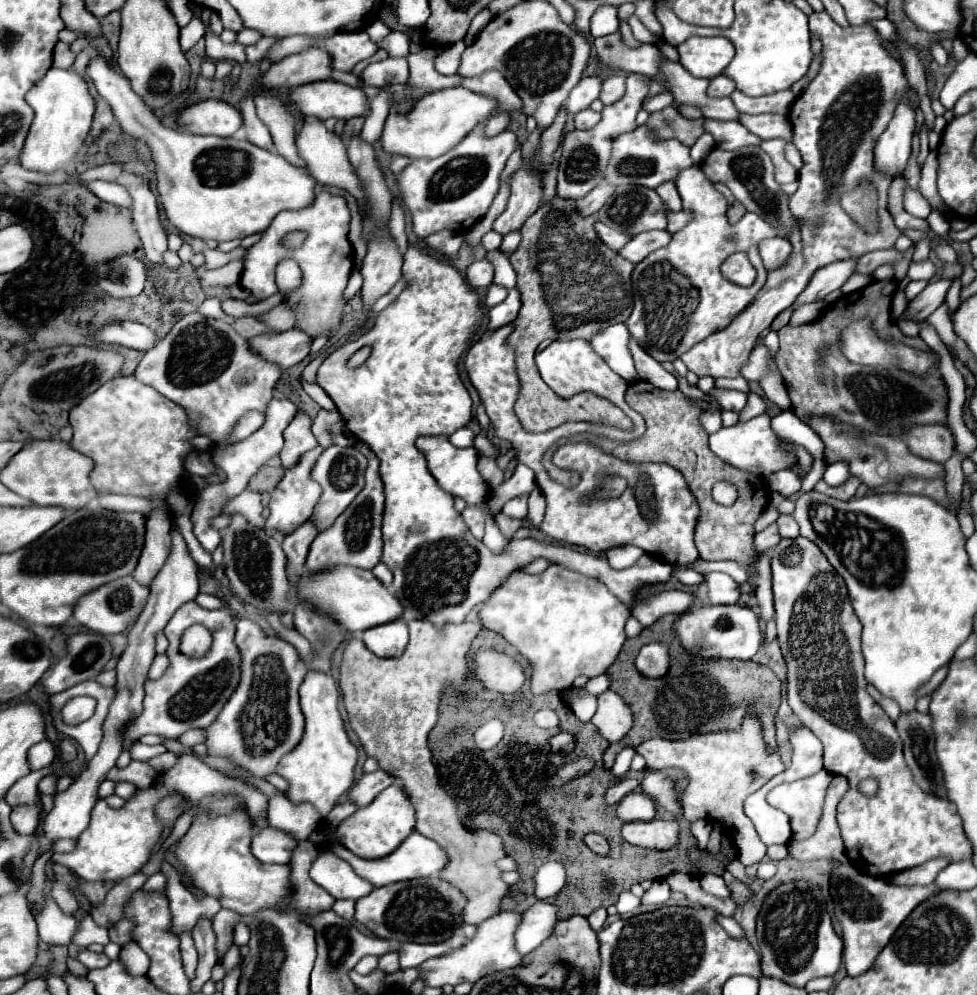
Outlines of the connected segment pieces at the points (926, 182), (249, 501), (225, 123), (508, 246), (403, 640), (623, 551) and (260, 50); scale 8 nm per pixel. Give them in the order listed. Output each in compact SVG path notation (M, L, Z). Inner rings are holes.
M929 153L923 169L921 169L921 181L919 181L919 191L921 195L929 201L929 205L933 209L939 209L943 213L947 213L949 209L945 209L945 205L941 203L941 197L937 193L937 157L935 153Z
M245 491L239 497L235 497L233 501L229 501L225 511L239 511L254 527L264 528L265 526L266 519L261 517L261 511L263 511L261 497L259 495L249 495L249 491Z
M209 99L187 107L179 115L179 125L183 131L193 135L233 137L235 131L243 125L243 115L239 109L225 101Z
M517 231L517 233L509 233L509 235L505 235L503 237L503 243L501 243L501 249L505 251L505 253L513 253L515 251L515 247L521 243L521 233Z
M399 619L397 623L385 623L381 627L371 627L369 631L363 633L363 643L377 657L401 657L409 643L407 623Z
M627 545L627 547L617 547L617 549L609 549L607 551L607 559L611 569L621 571L627 569L631 565L635 565L635 561L641 557L641 549L635 545Z
M262 37L256 44L246 47L247 61L251 63L259 62L275 41L277 41L277 38Z

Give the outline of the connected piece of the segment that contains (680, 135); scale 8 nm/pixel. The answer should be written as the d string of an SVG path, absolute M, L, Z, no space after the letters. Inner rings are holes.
M665 107L651 115L647 127L661 139L679 139L691 147L703 133L703 121L685 119L675 107Z

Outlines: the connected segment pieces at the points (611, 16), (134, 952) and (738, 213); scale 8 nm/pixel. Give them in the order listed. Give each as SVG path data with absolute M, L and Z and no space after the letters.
M599 7L591 19L591 35L603 37L609 33L615 33L619 29L617 9L615 7Z
M131 941L127 945L121 947L121 953L119 953L119 961L125 965L125 969L139 977L139 975L145 975L147 969L149 969L149 957Z
M717 183L715 189L717 189L719 193L723 193L725 199L727 199L727 203L729 203L729 209L727 209L727 219L729 219L729 223L737 223L737 219L741 219L741 217L747 213L747 209L731 195L731 191L729 191L725 185Z

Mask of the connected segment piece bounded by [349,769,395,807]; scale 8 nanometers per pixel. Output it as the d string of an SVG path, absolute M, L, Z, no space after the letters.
M377 769L373 773L365 773L359 783L353 785L353 789L349 791L349 799L355 801L359 807L365 807L369 805L383 789L387 789L389 785L395 783L395 777L393 775L385 775L385 771Z

